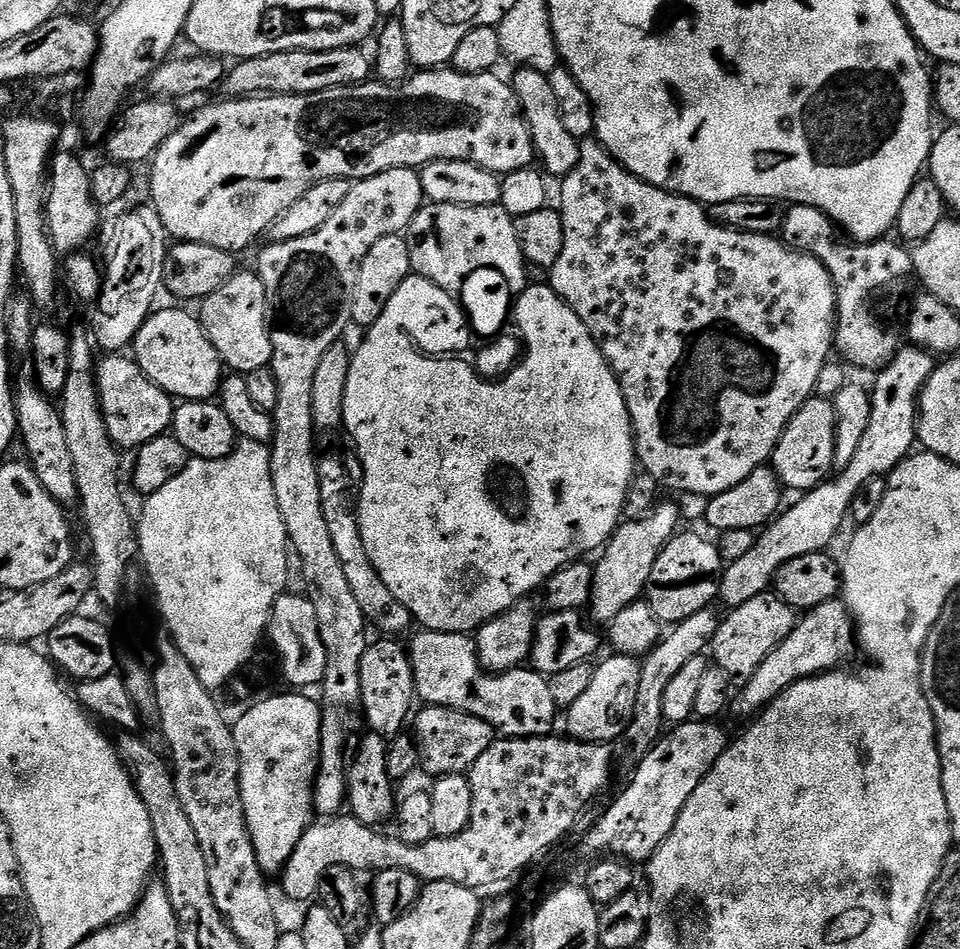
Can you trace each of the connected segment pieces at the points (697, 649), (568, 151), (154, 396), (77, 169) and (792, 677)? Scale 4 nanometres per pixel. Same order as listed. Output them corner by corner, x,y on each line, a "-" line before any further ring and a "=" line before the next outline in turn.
711,607
698,610
698,614
690,614
681,624
665,631
656,647
643,657
640,665
641,682
638,684
637,705
634,706
632,719
628,721
626,739
632,743
637,754
643,754
660,739
666,721
662,714
662,694
666,694
666,686
678,675
678,670
698,658
709,647
712,635
718,627
718,616
712,613
=
523,66
516,71
518,72
513,77
511,76
510,83
515,90
520,108
524,111
524,120
528,123
528,129
536,147
539,167
549,177
566,177
570,174
570,170
574,170
574,166
578,166
580,161
580,140
572,137
569,130
566,130
558,100
554,96
547,75
=
108,354
97,363
96,389
100,395
100,409
108,427
108,433
117,449
139,450
146,442
165,435
172,427
176,413
173,397
150,382
142,374
135,359
128,360
124,354
=
63,150
57,151
50,161
48,173
48,201
46,202
46,222
52,247
60,254
76,254
92,240
92,235
100,228
101,205
92,197
92,178
89,169
80,165
76,156
=
839,599
826,602
817,608
809,608
797,619
792,633
754,670
754,678
750,678
745,684
733,695
730,705
731,715
755,717
764,711
776,697
781,696
783,692
794,682
799,680
809,680
811,676
820,676
823,672
837,671
852,656
852,644
854,648
854,621
852,613
849,612
847,604

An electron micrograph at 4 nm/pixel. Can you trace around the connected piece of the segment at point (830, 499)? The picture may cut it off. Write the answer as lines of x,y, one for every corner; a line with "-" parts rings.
901,347
895,358
875,373
876,385
871,385
870,388
872,398
870,426
866,426
866,434
862,434
862,442
858,446
858,451
854,453
854,458
850,458
847,466
835,473
837,476
833,478
832,484
821,482
811,492
803,493
797,499
800,501
793,508
785,507
756,536
754,546
750,546
749,552
742,554
742,558
731,561
725,567
724,577
720,579
720,595
718,597
719,603
725,604
725,609
737,608
746,602
750,602
750,598
765,595
773,587
778,570
782,566
786,566
786,562
790,562
794,558
802,558
802,554
825,551
829,547
827,544
839,534
844,520
846,524
846,517
851,513
854,498
862,490
862,486
871,480
887,477
888,473
894,471
903,460
908,459
910,453
917,447
916,418
920,407
920,395
930,378
930,374
936,369
937,361
931,352
925,352
923,348
907,347

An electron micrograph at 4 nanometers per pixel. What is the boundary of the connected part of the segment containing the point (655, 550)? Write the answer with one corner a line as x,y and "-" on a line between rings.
657,503
641,520
621,523
599,553
600,561
595,561
592,573
590,613
592,612
593,621
601,620
601,625
606,626
615,616
622,614
626,606
645,595
650,570
654,570
654,562
658,562
658,554
662,554
668,541
681,527
679,510
672,504
664,503

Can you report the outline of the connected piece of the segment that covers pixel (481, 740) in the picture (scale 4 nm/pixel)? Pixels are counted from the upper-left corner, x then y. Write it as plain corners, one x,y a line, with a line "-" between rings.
424,706
421,709
414,716
414,739
420,745
423,771
428,771
432,778
467,773
492,744
494,730
482,722
482,718
474,718
469,712
459,712
453,708

